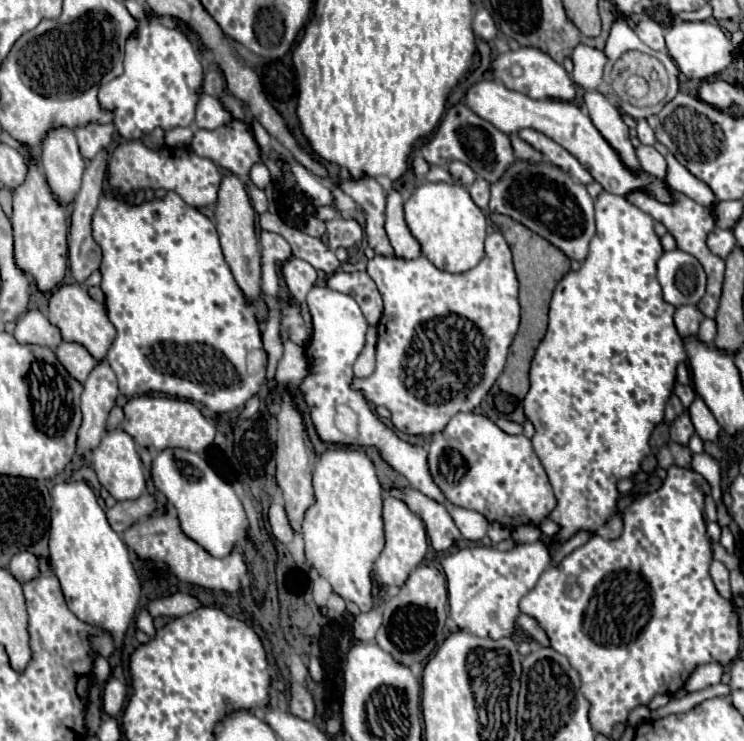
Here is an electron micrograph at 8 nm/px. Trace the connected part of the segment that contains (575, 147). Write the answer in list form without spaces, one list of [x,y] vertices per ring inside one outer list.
[[[478,81],[478,83],[474,83],[466,91],[464,103],[476,115],[480,115],[482,119],[490,121],[494,127],[498,127],[506,135],[512,135],[512,133],[518,133],[524,127],[530,127],[530,129],[536,129],[536,131],[544,133],[546,137],[554,139],[558,145],[562,145],[566,151],[570,151],[580,161],[580,165],[592,177],[596,177],[596,181],[608,193],[626,195],[626,193],[630,193],[634,189],[646,189],[658,201],[672,203],[672,195],[670,195],[670,191],[668,191],[668,187],[666,187],[666,183],[662,179],[652,177],[648,173],[632,173],[632,171],[628,171],[622,165],[618,153],[606,143],[606,139],[602,139],[602,135],[598,133],[598,129],[592,125],[590,117],[580,107],[576,107],[576,105],[572,105],[568,101],[554,101],[554,99],[536,101],[536,99],[526,97],[524,93],[506,89],[502,83],[496,83],[496,81]]]

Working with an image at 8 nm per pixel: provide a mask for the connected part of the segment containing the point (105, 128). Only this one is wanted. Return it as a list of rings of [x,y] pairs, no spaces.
[[[90,123],[86,127],[80,127],[74,131],[76,139],[78,139],[78,147],[80,147],[80,155],[84,159],[92,159],[100,149],[108,147],[112,141],[112,133],[114,133],[114,125],[96,125]]]

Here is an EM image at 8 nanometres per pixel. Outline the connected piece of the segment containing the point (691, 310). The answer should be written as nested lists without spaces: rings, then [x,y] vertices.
[[[678,307],[674,313],[674,323],[676,323],[678,335],[682,339],[694,337],[698,333],[702,319],[704,319],[704,315],[700,313],[698,307]]]

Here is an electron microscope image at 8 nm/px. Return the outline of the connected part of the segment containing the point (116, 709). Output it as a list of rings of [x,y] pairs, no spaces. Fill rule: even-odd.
[[[108,679],[104,691],[102,691],[102,709],[110,717],[120,717],[126,701],[126,685],[118,679]]]

